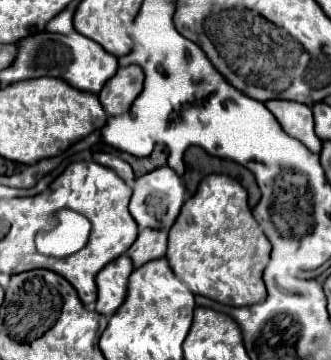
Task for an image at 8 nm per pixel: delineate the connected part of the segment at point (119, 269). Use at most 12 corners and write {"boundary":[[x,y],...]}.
{"boundary":[[125,254],[97,276],[97,312],[115,314],[133,270]]}

